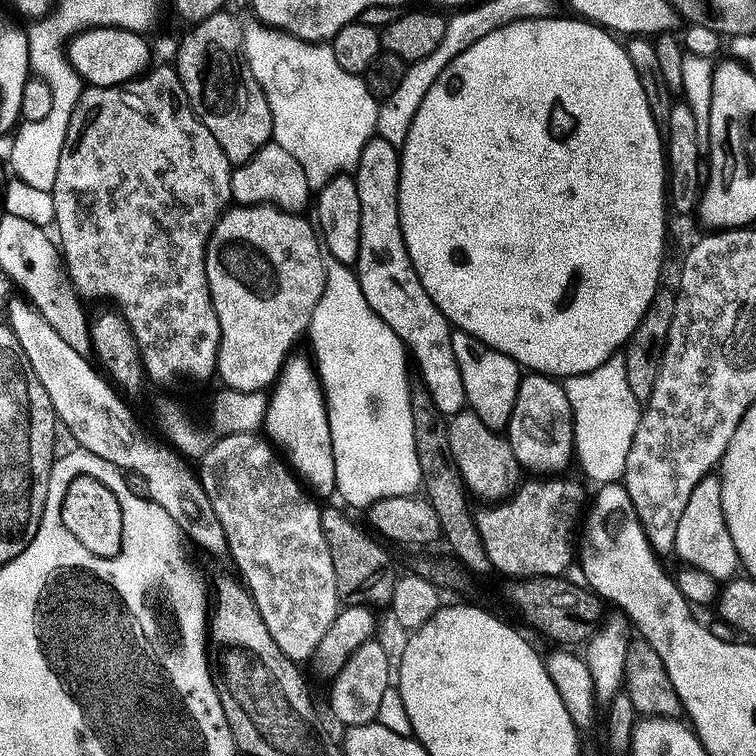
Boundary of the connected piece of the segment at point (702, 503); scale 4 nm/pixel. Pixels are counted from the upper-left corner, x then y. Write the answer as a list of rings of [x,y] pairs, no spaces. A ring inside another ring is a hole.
[[[713,474],[698,482],[698,490],[694,490],[690,506],[686,506],[686,514],[682,514],[682,523],[678,525],[675,555],[681,556],[687,567],[710,574],[718,582],[737,579],[742,565],[734,538],[730,538],[730,530],[726,526],[719,475]]]

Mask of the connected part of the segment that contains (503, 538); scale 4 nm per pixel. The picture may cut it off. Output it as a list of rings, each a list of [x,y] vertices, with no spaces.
[[[536,478],[540,480],[532,480],[527,484],[527,482],[521,483],[517,487],[514,495],[500,503],[497,503],[495,506],[488,506],[485,512],[477,511],[475,513],[475,520],[478,530],[481,532],[482,542],[485,544],[486,554],[488,559],[493,563],[495,571],[497,573],[508,576],[512,580],[535,580],[538,576],[559,576],[563,577],[564,572],[567,570],[571,564],[574,564],[574,561],[578,556],[578,529],[582,524],[582,517],[586,512],[586,500],[584,504],[584,488],[576,480],[564,480],[568,478]]]

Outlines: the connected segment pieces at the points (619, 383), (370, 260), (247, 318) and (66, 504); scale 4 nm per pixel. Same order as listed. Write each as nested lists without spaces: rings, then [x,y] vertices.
[[[620,354],[611,356],[605,364],[598,366],[598,370],[571,377],[566,387],[572,407],[572,417],[576,419],[576,435],[579,443],[608,444],[613,440],[620,447],[613,450],[613,458],[617,462],[627,458],[632,449],[632,437],[636,435],[636,424],[633,423],[630,409],[624,408],[621,412],[616,409],[616,396],[620,400],[627,401],[632,394],[624,356]]]
[[[379,138],[362,150],[360,165],[354,173],[358,198],[362,198],[362,246],[354,271],[366,302],[370,302],[370,310],[398,334],[414,361],[415,371],[420,371],[419,383],[437,410],[451,418],[468,408],[466,386],[462,386],[462,370],[458,370],[458,358],[454,358],[454,329],[442,310],[438,310],[434,298],[426,294],[426,286],[422,286],[422,278],[418,278],[418,270],[410,262],[400,217],[400,154],[401,149]]]
[[[258,204],[255,206],[236,206],[231,210],[224,213],[224,216],[218,222],[218,226],[214,231],[212,231],[212,237],[210,238],[210,242],[208,243],[208,261],[206,262],[206,270],[208,271],[208,281],[210,282],[210,292],[212,297],[214,298],[214,310],[218,314],[218,322],[222,326],[222,342],[220,343],[220,357],[218,358],[218,366],[216,367],[218,373],[218,380],[221,380],[223,387],[230,391],[238,391],[242,394],[254,394],[255,392],[267,393],[269,389],[273,387],[280,379],[280,374],[284,369],[286,363],[288,363],[290,357],[293,355],[292,347],[295,346],[296,343],[299,342],[300,339],[305,339],[306,333],[311,329],[312,326],[312,315],[314,314],[314,310],[318,306],[318,302],[322,302],[322,294],[326,290],[326,274],[328,273],[328,269],[326,267],[326,252],[322,247],[321,237],[318,235],[317,229],[314,227],[313,221],[312,224],[305,218],[303,215],[297,214],[295,212],[284,212],[282,209],[277,208],[271,204]]]
[[[85,473],[75,477],[60,497],[58,505],[58,526],[63,527],[63,534],[71,540],[77,553],[88,558],[115,559],[122,555],[124,531],[122,518],[124,505],[116,497],[116,491],[108,488],[104,480]]]

